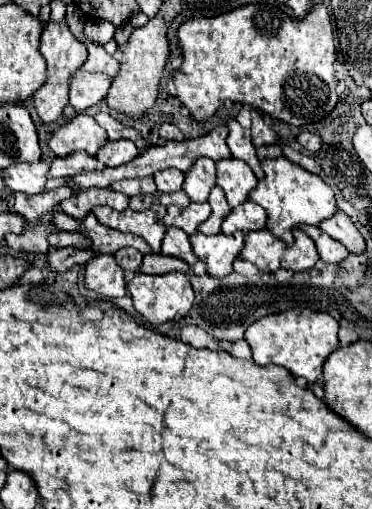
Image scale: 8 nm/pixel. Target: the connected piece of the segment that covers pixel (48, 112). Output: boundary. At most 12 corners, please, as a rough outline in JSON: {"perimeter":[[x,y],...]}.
{"perimeter":[[48,22],[40,52],[48,78],[34,94],[40,120],[64,118],[70,78],[86,46],[62,24]]}

